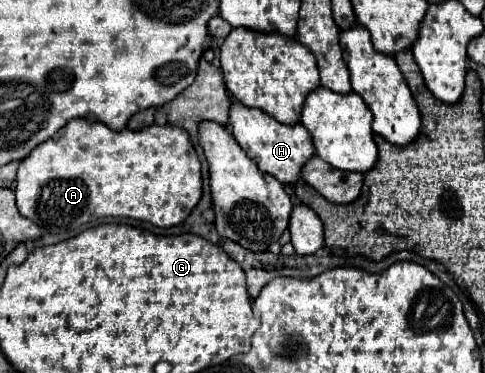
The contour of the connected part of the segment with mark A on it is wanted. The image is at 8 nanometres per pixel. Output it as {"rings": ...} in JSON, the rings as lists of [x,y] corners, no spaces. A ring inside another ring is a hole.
{"rings":[[[71,119],[57,135],[37,145],[17,171],[19,213],[49,233],[65,233],[89,223],[93,217],[131,217],[157,227],[179,225],[203,197],[201,163],[189,133],[177,125],[151,125],[141,131],[111,131],[101,123]]]}

